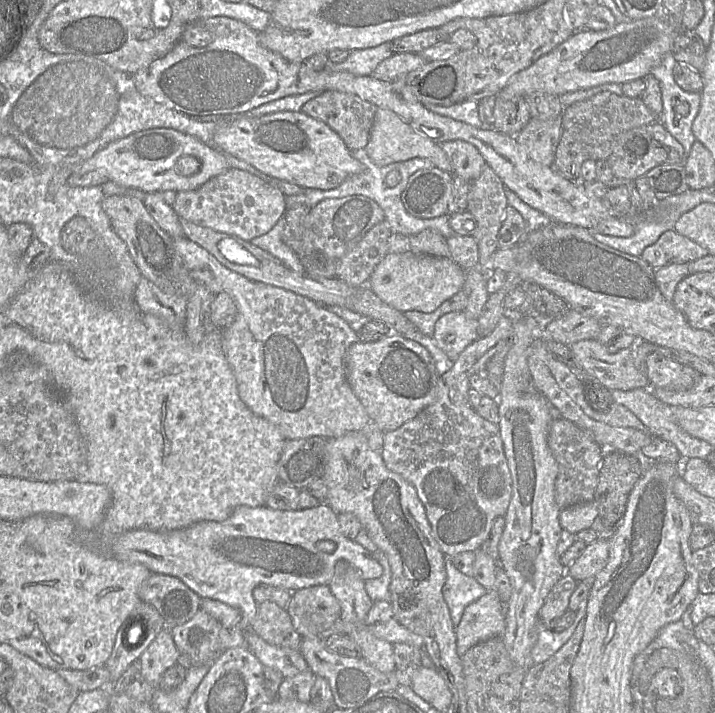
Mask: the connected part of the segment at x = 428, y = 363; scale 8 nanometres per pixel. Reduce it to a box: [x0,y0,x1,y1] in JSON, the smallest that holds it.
[345,333,441,432]

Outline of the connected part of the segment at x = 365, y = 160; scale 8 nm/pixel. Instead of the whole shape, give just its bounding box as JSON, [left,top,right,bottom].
[286,149,439,235]

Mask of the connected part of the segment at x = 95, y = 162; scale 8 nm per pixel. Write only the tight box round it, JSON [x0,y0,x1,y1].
[74,128,230,193]

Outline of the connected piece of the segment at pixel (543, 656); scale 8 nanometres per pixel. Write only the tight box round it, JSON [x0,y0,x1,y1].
[531,601,587,664]

